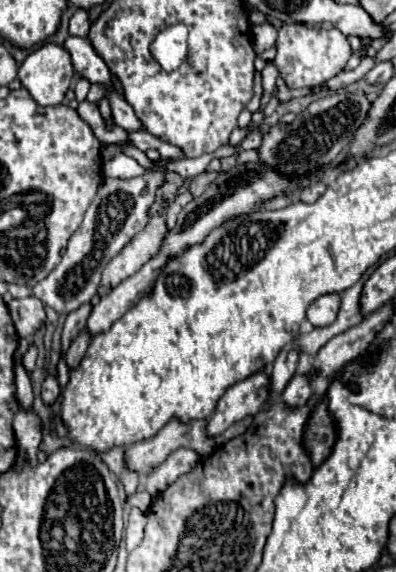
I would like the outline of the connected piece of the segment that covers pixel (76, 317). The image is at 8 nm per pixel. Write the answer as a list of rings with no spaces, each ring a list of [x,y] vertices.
[[[82,303],[76,311],[68,313],[64,331],[62,331],[62,351],[66,351],[70,345],[70,339],[74,339],[74,335],[78,335],[78,331],[82,331],[82,327],[86,327],[90,311],[92,311],[92,303]]]

